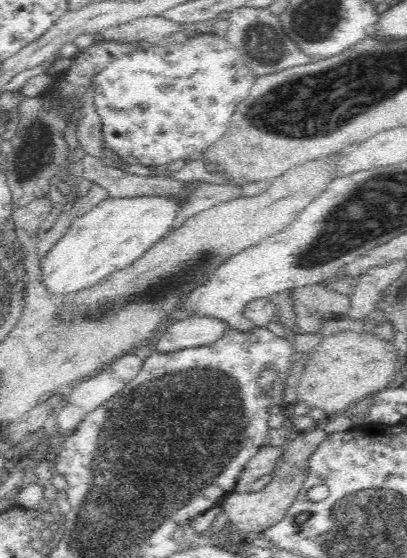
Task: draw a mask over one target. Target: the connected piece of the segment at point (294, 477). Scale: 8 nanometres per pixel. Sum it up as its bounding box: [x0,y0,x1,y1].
[220,427,328,534]

